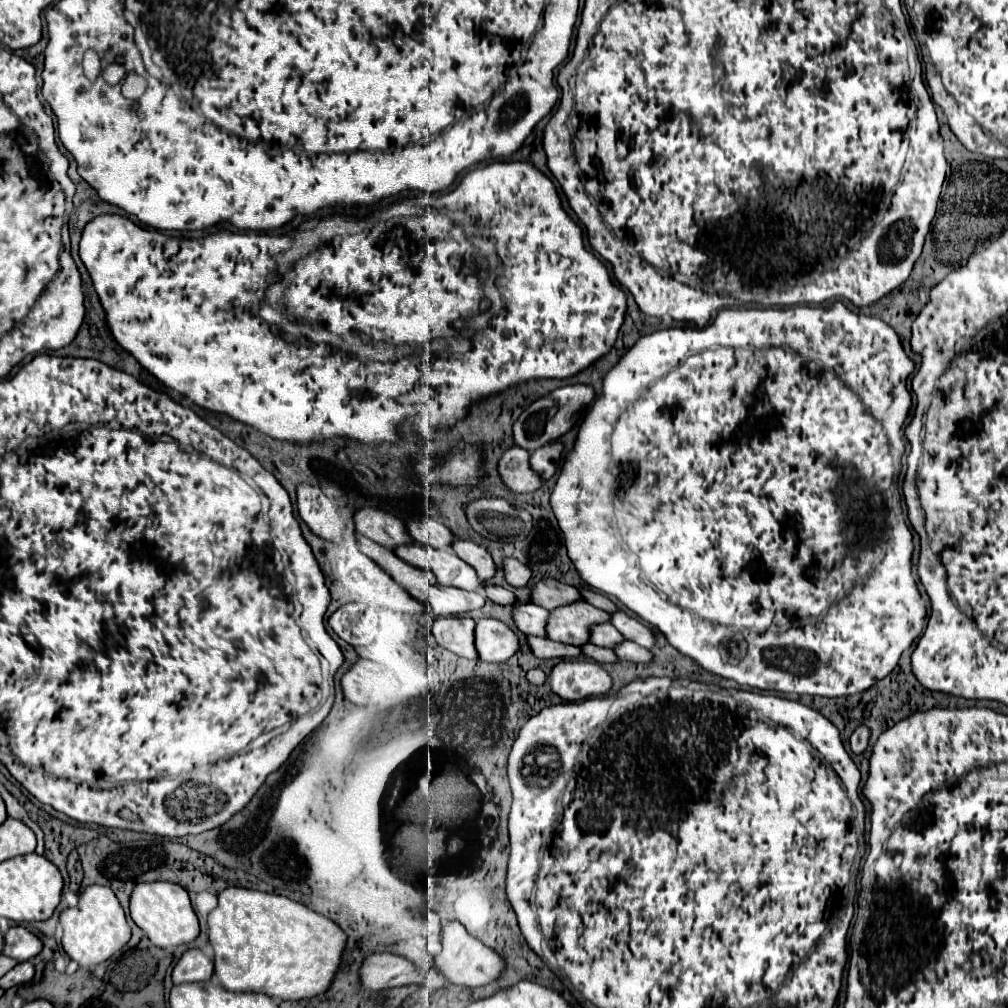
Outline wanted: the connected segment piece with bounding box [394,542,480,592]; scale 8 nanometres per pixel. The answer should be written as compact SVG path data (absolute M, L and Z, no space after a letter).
M410 542L408 546L396 546L394 554L412 566L432 570L436 580L444 586L464 588L472 592L480 590L476 570L466 562L462 562L456 554L452 554L452 550L436 550L424 544Z

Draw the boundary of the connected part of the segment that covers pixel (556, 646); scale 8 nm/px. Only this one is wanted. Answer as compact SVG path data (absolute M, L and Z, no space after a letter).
M528 636L528 646L536 658L576 658L580 656L580 650L576 646L552 642L548 638Z

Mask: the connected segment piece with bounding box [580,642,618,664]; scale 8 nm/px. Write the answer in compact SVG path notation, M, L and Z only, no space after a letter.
M588 642L588 646L580 646L580 650L582 650L582 654L586 658L592 658L592 660L596 660L600 664L602 662L616 662L618 660L610 648L600 648L600 646L594 646L590 642Z

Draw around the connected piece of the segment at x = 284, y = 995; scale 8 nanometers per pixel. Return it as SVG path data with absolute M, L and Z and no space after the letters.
M238 886L218 894L218 906L208 914L208 938L214 948L214 974L224 988L262 992L280 1000L302 1000L324 992L346 944L346 934L326 916L286 896Z

